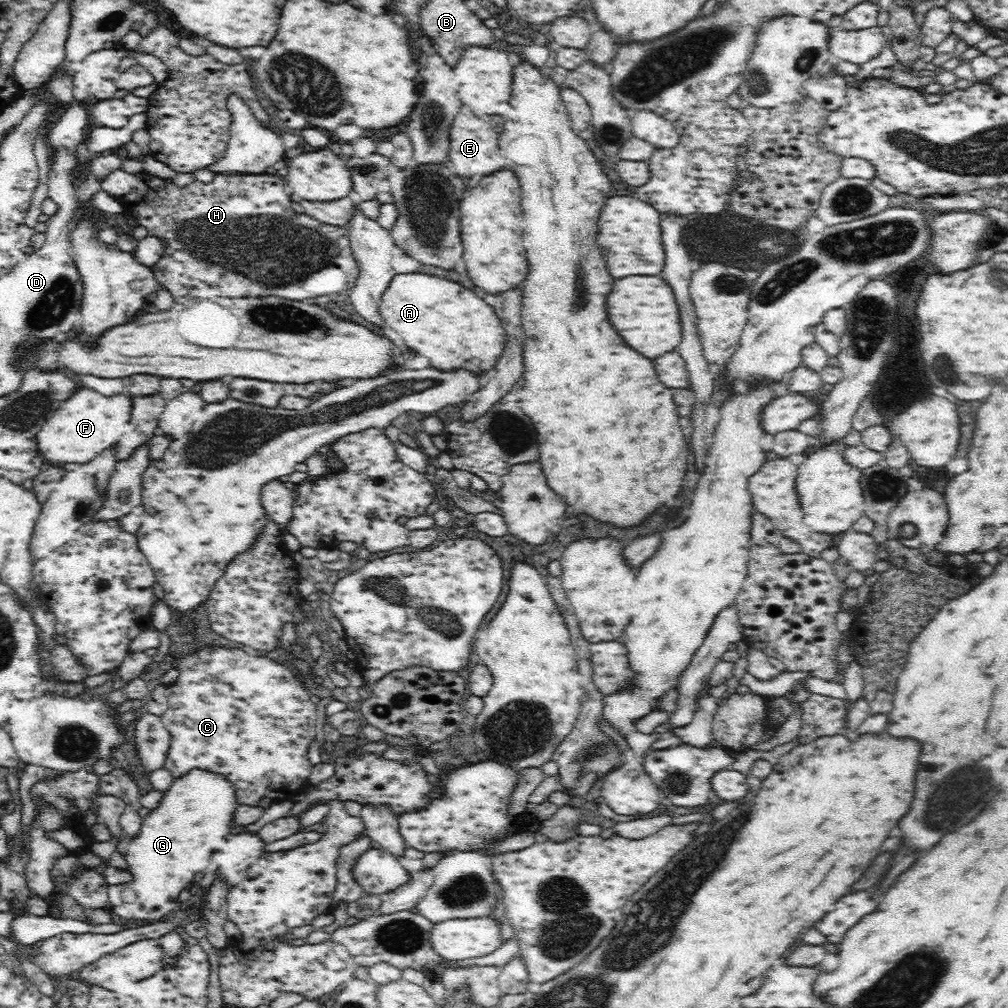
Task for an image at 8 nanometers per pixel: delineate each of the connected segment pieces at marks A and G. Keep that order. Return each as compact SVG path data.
M422 272L396 273L385 291L382 291L378 310L383 322L400 334L404 344L416 350L420 356L426 356L430 364L436 368L464 366L468 370L480 370L478 373L484 374L482 370L488 370L494 364L496 356L502 352L504 346L505 332L493 307L476 295L475 291L469 290L457 281Z
M192 769L186 776L175 779L173 784L170 784L170 788L164 790L162 798L158 800L158 808L146 818L142 818L138 834L130 838L130 842L126 844L124 860L128 866L128 874L132 878L124 884L107 886L109 911L123 919L140 920L146 923L160 921L169 913L178 911L181 906L178 903L181 891L192 889L194 876L206 869L204 864L208 860L208 854L222 848L220 844L236 827L229 824L232 809L236 805L238 804L235 802L230 784L226 784L219 774Z

